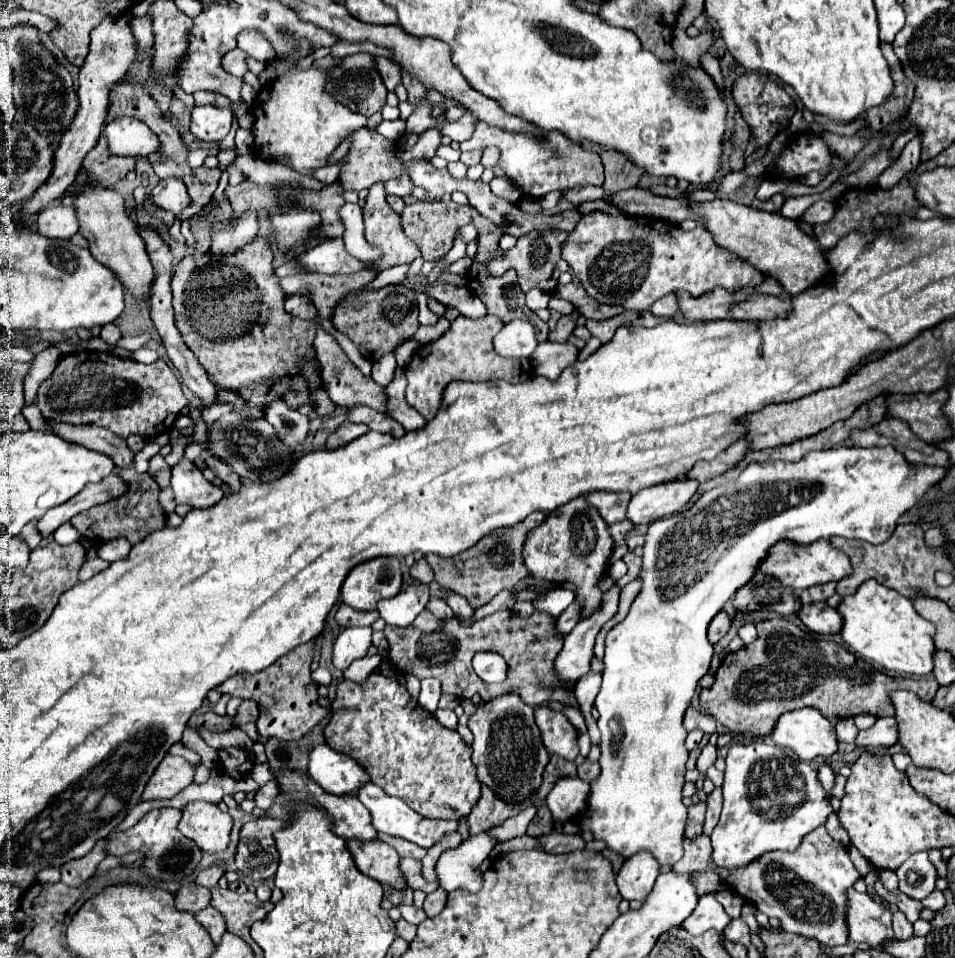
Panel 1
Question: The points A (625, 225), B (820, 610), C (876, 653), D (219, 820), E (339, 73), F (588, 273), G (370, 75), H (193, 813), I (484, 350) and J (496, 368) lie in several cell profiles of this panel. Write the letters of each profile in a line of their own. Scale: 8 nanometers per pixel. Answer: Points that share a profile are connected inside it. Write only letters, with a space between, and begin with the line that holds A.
A F
B
C
D H
E G
I J

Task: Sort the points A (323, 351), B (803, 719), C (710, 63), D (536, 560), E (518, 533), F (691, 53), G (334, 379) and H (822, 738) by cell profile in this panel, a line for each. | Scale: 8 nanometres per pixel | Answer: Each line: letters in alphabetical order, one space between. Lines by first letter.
A G
B H
C
D
E
F

